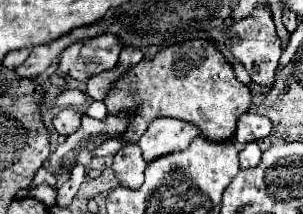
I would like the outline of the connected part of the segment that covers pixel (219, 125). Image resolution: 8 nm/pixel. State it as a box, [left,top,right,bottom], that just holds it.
[104,38,252,142]

